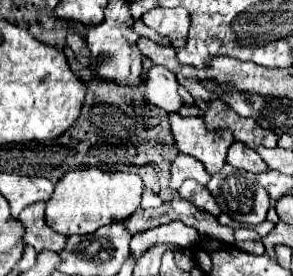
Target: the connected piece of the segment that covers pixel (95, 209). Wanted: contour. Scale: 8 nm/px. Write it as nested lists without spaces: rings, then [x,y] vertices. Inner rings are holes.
[[[96,167],[68,171],[54,187],[50,201],[46,203],[46,223],[60,235],[88,235],[98,227],[128,219],[140,205],[144,191],[142,179],[122,171],[102,171]]]

